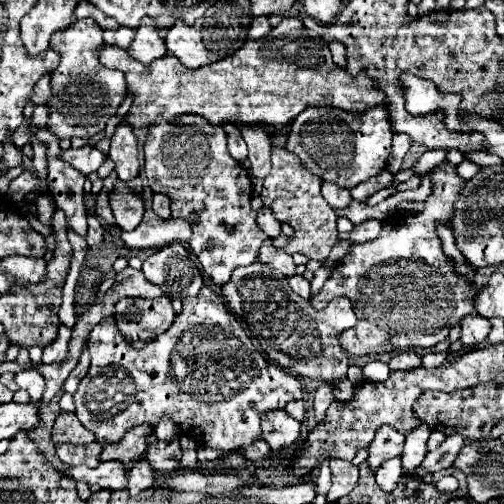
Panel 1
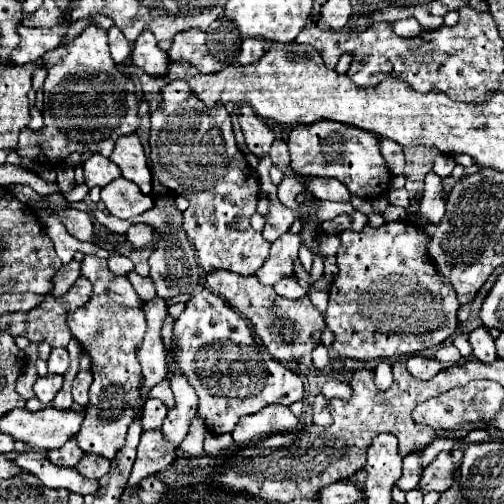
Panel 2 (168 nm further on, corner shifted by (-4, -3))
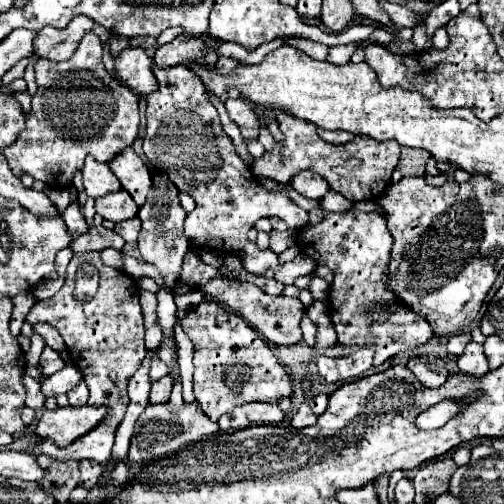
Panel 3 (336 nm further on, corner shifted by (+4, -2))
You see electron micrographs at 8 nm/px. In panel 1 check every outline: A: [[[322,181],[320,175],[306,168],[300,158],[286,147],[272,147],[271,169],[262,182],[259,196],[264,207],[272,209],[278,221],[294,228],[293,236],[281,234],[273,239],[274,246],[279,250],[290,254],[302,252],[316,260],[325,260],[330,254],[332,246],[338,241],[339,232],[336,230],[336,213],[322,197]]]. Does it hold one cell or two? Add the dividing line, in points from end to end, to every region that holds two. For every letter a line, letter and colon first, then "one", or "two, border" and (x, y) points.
A: one

